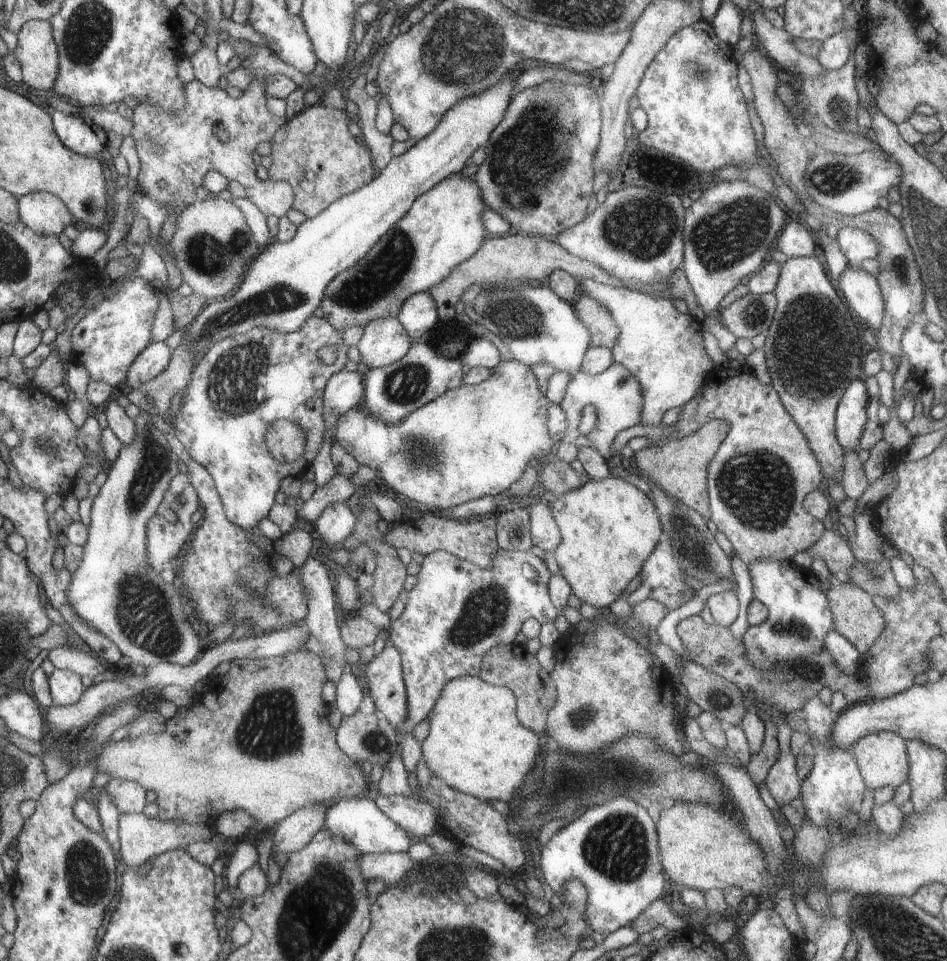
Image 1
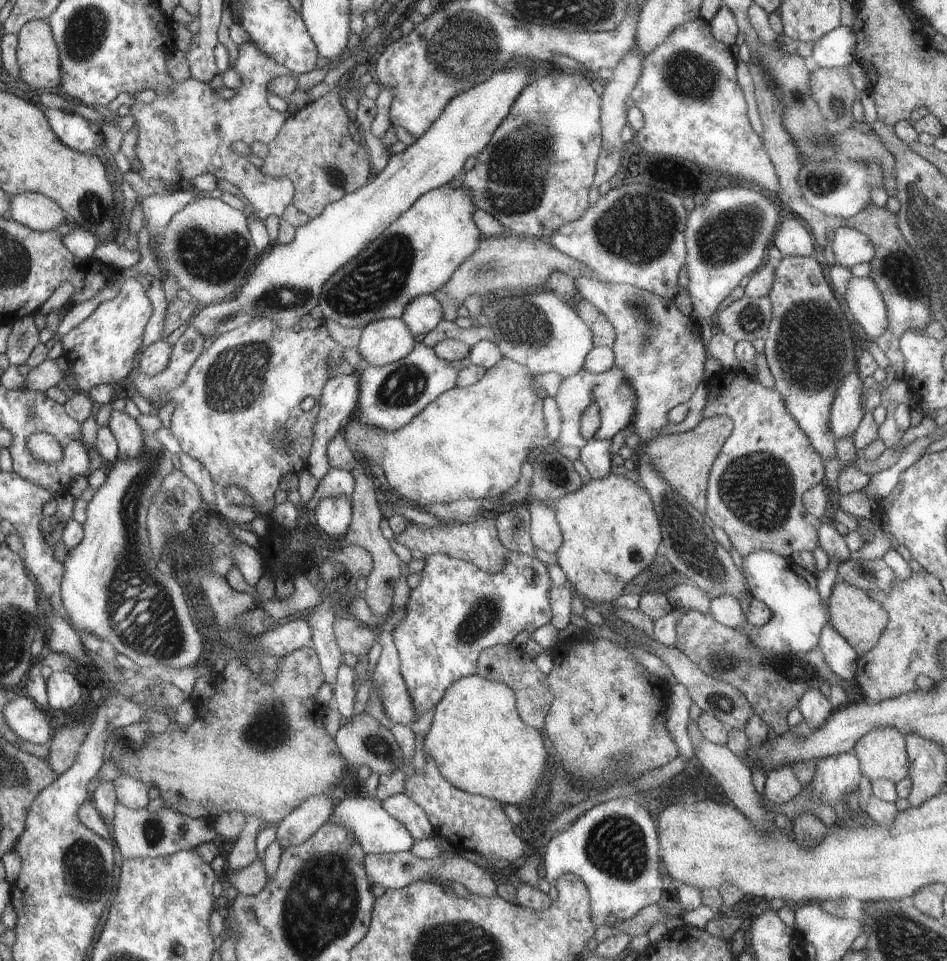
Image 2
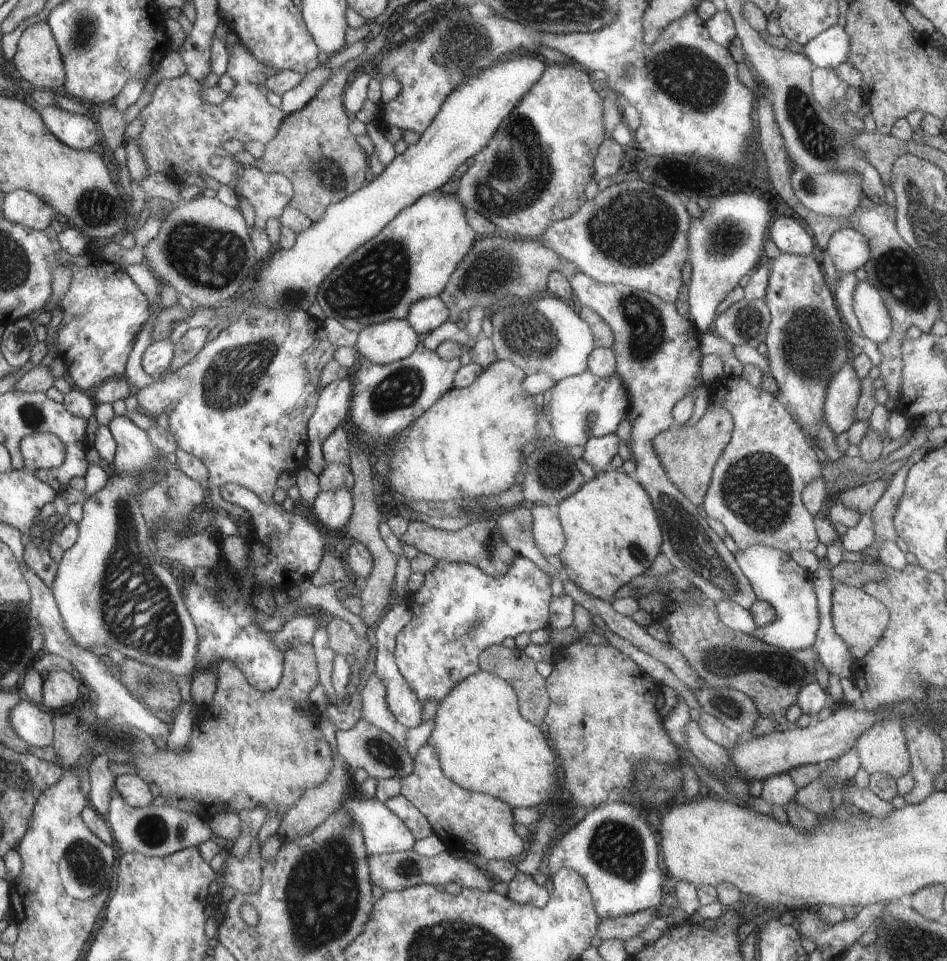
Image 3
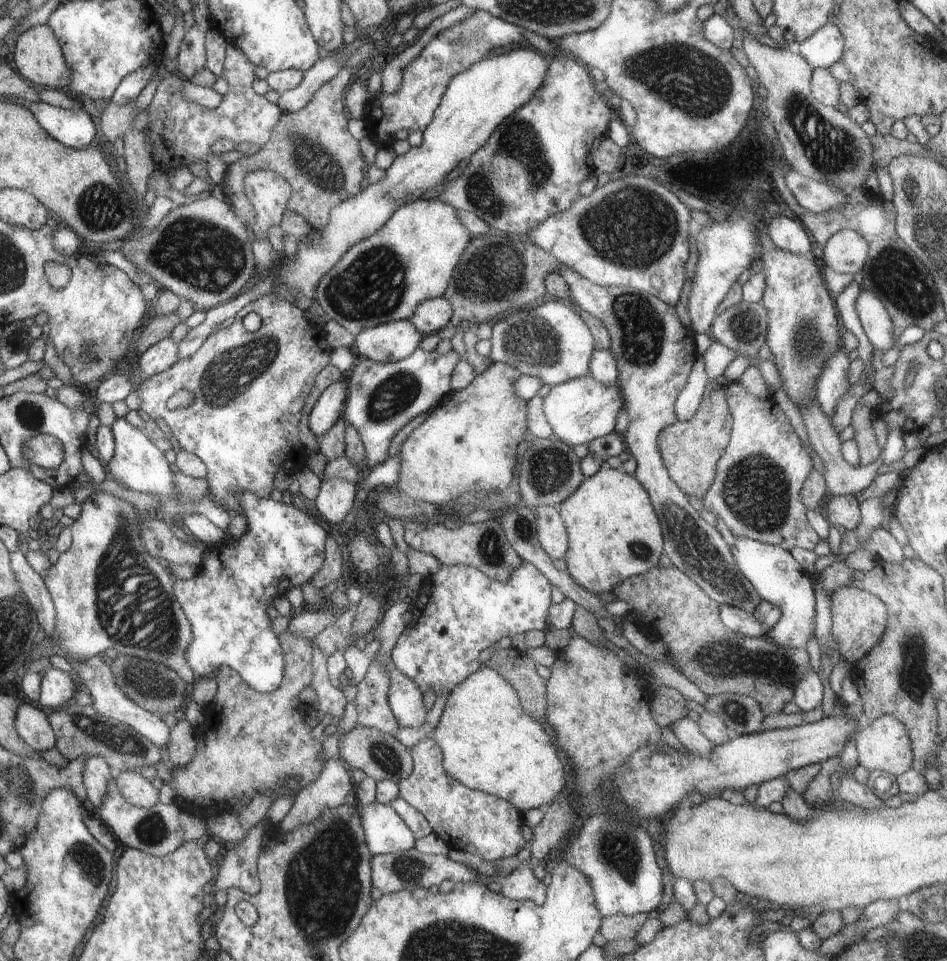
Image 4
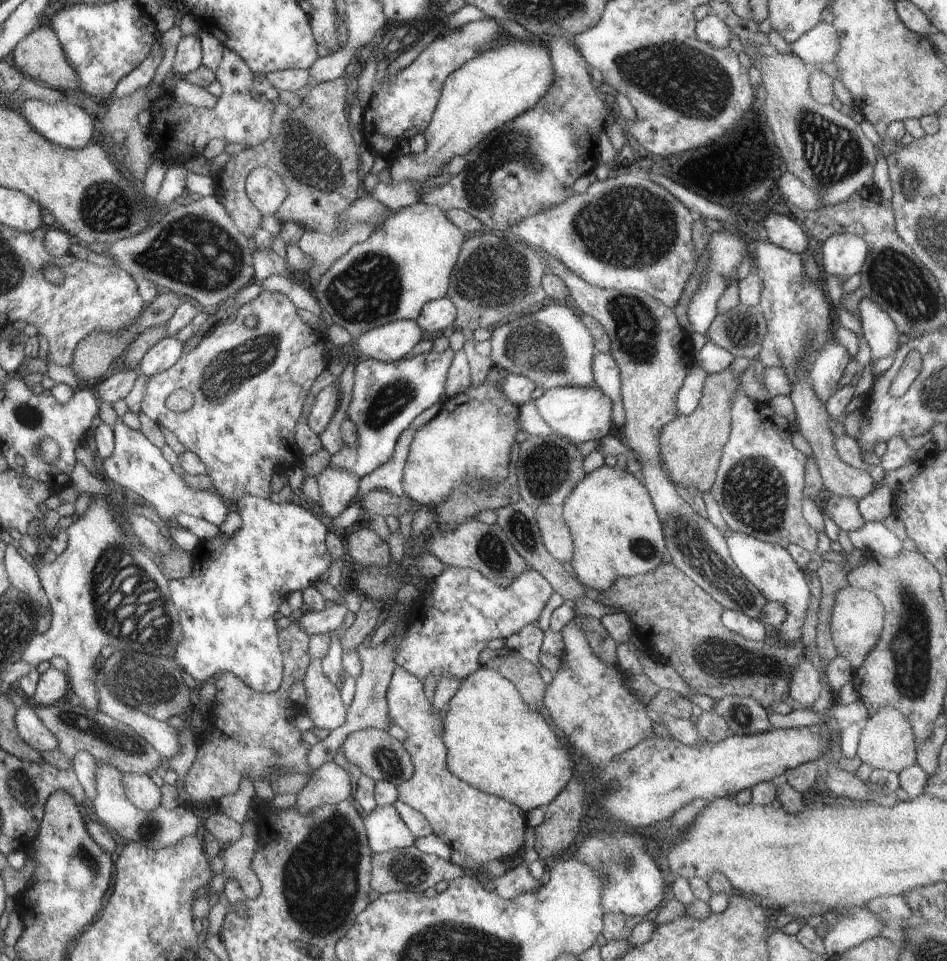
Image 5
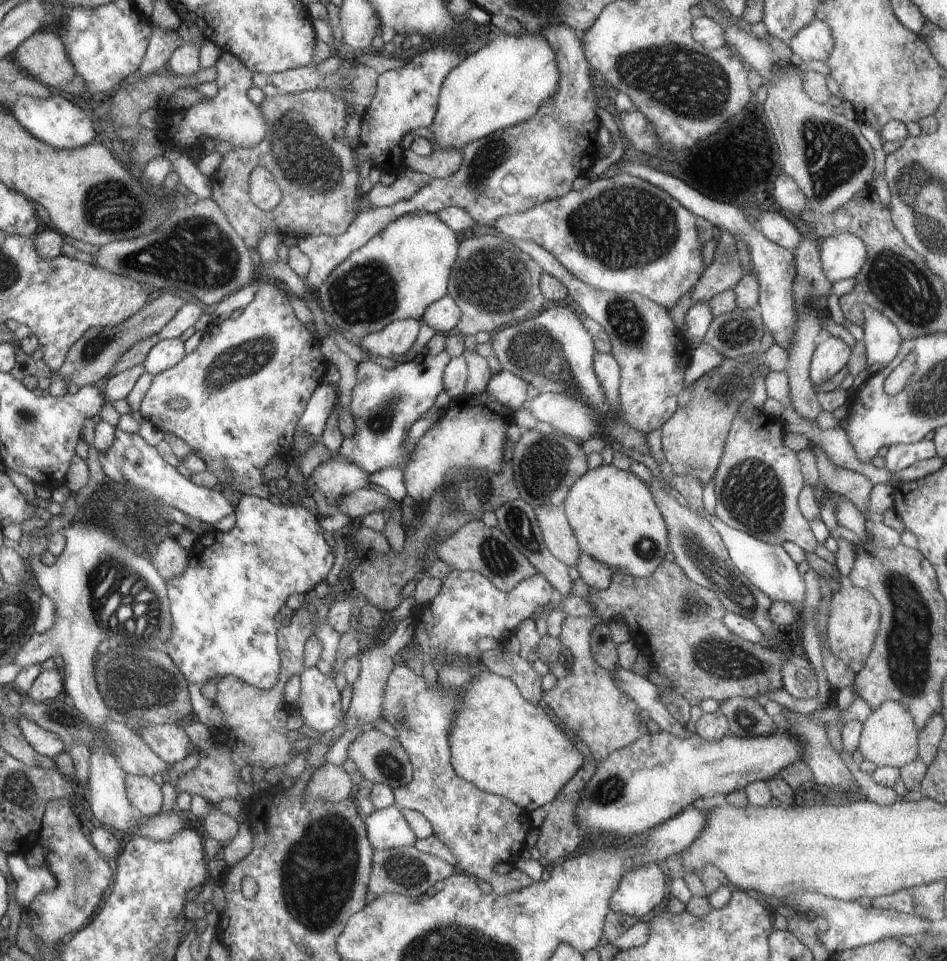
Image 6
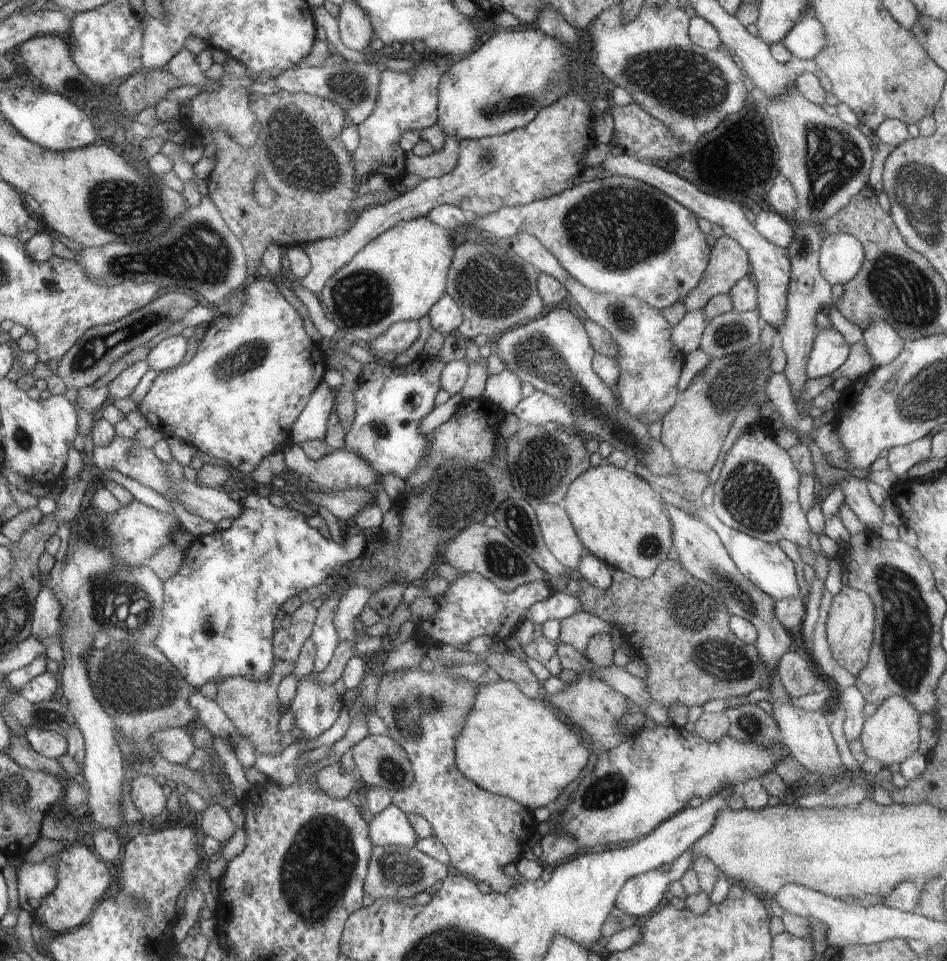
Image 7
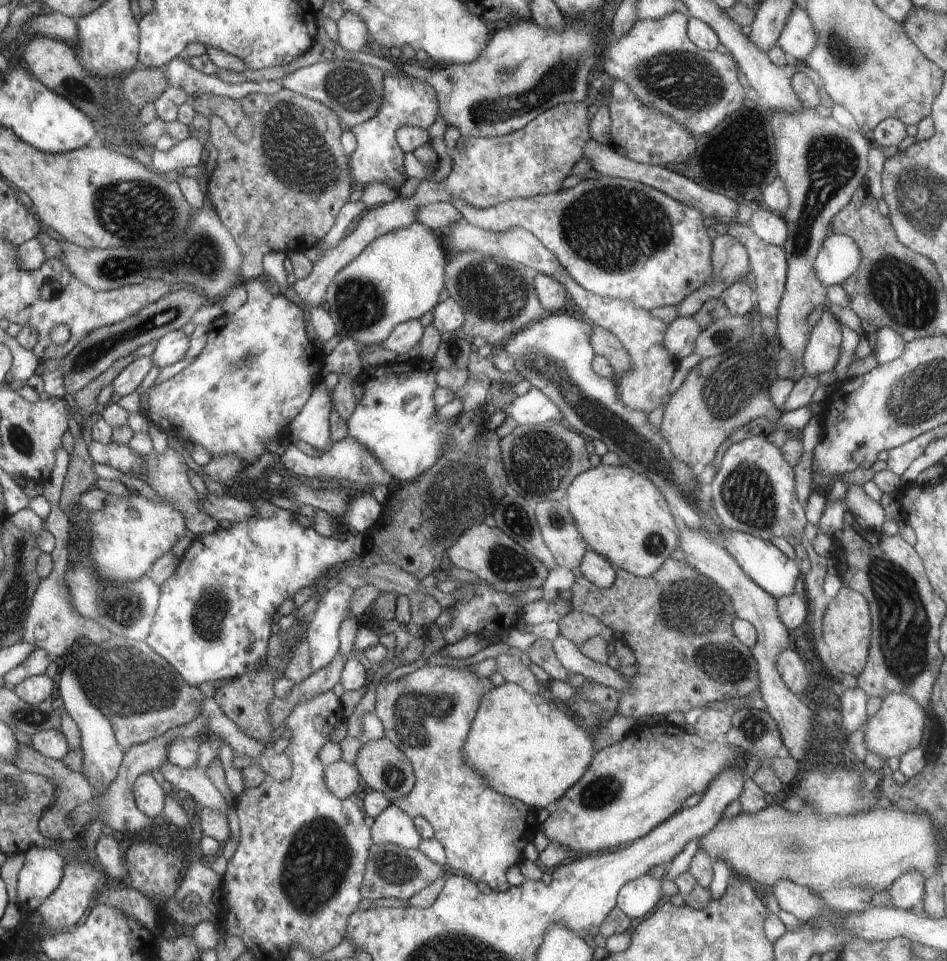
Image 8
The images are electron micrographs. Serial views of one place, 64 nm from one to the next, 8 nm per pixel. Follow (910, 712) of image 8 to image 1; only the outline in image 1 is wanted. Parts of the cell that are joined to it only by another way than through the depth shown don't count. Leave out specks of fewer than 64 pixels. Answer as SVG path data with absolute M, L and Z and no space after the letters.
M890 731L866 735L850 749L872 792L882 787L898 787L908 782L908 756L904 737Z

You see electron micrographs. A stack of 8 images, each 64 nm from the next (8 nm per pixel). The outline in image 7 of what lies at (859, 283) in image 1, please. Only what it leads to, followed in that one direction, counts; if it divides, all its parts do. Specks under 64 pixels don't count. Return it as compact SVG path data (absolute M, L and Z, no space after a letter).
M872 320L870 326L863 330L863 342L875 367L888 365L900 356L905 341L886 320Z

